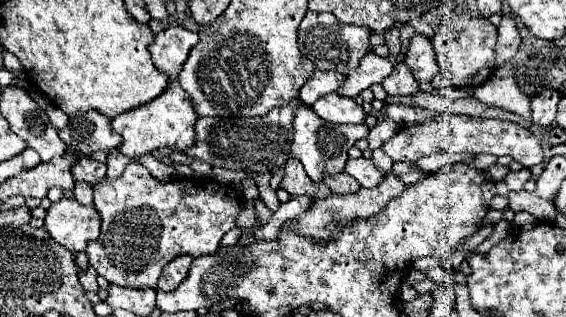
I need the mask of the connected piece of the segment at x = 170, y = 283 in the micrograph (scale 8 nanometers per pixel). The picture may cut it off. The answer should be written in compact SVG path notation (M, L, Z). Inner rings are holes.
M180 256L180 258L174 258L172 262L168 262L168 266L164 266L164 274L158 280L158 286L168 292L174 290L188 276L190 264L192 264L192 258L188 258L188 256Z

